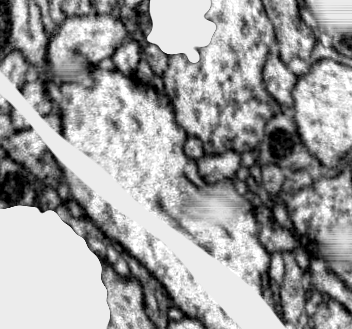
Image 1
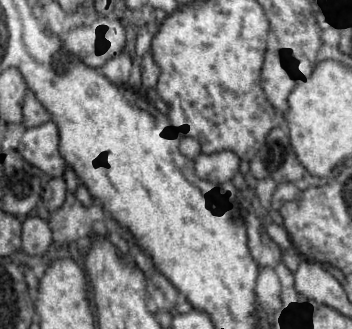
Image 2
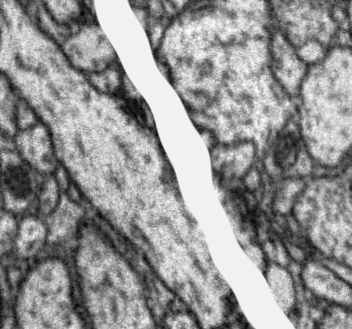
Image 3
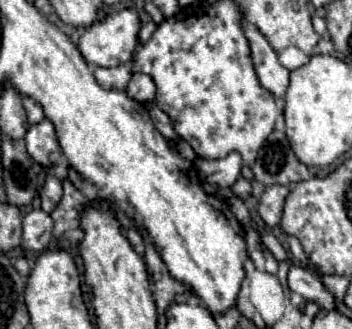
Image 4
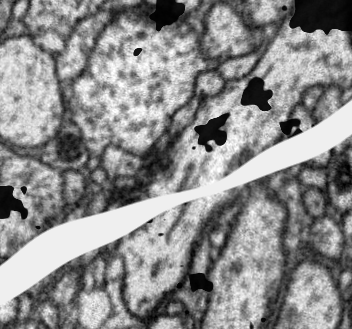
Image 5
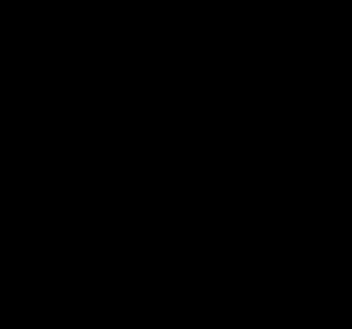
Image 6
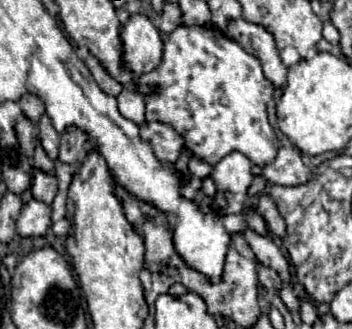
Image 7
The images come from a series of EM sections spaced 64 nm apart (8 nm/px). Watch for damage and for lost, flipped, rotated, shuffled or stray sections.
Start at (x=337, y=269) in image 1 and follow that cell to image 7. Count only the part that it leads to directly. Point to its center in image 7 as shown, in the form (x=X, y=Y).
(x=351, y=304)

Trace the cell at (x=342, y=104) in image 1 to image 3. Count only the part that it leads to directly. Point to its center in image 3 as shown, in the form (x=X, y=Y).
(x=343, y=102)

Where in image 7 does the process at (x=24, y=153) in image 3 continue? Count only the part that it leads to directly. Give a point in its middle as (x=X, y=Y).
(x=49, y=137)

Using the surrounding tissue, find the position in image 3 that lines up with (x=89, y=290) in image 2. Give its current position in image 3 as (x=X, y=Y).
(x=82, y=293)

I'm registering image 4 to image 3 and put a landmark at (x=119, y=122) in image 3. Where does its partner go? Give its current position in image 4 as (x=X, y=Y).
(x=126, y=119)

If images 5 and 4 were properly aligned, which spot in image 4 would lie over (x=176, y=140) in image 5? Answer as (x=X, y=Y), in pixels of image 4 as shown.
(x=170, y=151)

